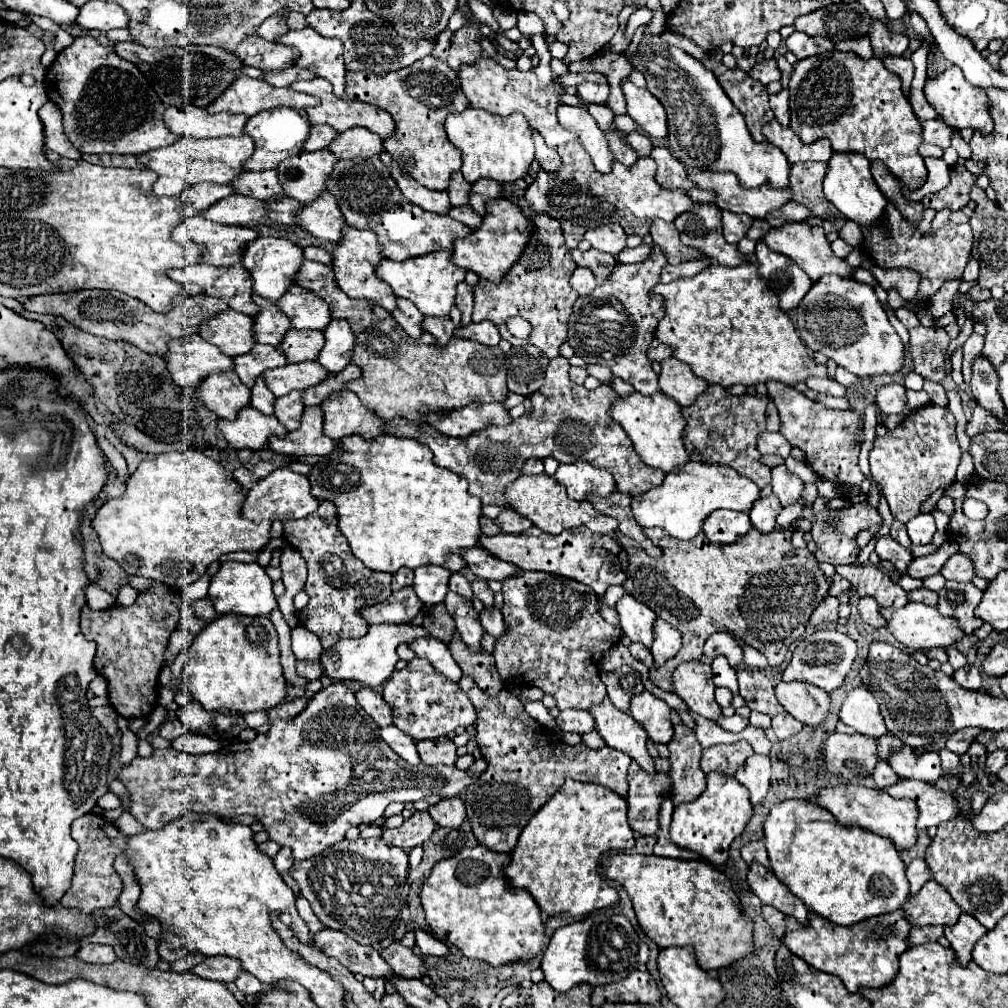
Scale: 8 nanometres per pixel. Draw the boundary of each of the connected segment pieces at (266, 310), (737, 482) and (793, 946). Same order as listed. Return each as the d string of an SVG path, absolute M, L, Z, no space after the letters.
M253 293L253 301L259 307L259 313L253 317L255 341L279 347L279 343L283 341L283 335L291 327L287 323L287 317L279 315L279 309L275 307L273 301L267 301L255 293Z
M685 463L679 471L665 475L659 487L633 497L633 515L641 527L661 527L671 537L693 539L703 531L703 521L717 509L749 511L759 499L761 489L755 483L731 467L719 467L713 463Z
M901 909L893 911L891 915L871 917L853 927L833 925L811 911L809 925L801 925L793 917L787 917L783 943L811 967L837 975L851 993L857 993L861 987L883 987L897 975L897 955L901 955L909 947L907 935L909 923L905 921Z

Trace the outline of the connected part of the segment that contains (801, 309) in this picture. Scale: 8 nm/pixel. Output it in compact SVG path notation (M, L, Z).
M823 275L813 283L795 311L795 327L811 351L821 351L857 377L897 373L903 365L903 343L889 323L871 285L839 275Z

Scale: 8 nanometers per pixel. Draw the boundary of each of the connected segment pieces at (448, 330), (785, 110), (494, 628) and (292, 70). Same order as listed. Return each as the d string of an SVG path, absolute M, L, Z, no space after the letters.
M453 305L447 317L425 317L421 327L423 331L431 333L439 345L445 345L453 337L455 327L459 327L459 321L461 321L461 311Z
M783 89L781 93L775 93L769 97L769 105L775 113L775 119L783 125L789 127L789 91Z
M493 605L493 607L483 607L481 609L481 625L487 633L491 633L493 637L499 637L503 631L505 631L505 621L503 621L503 615L501 611Z
M287 67L281 71L265 71L263 73L263 81L267 81L273 87L289 87L293 81L301 81L301 79L313 79L315 75L311 75L311 71L307 69L299 69L299 67Z

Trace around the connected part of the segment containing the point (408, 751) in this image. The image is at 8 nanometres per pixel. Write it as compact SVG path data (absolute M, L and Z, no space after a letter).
M389 725L389 727L379 729L379 735L381 735L381 739L383 739L401 759L405 759L405 761L411 763L411 765L419 765L419 763L421 763L417 751L415 751L413 739L411 739L409 735L405 735L403 731L399 731L395 725Z

